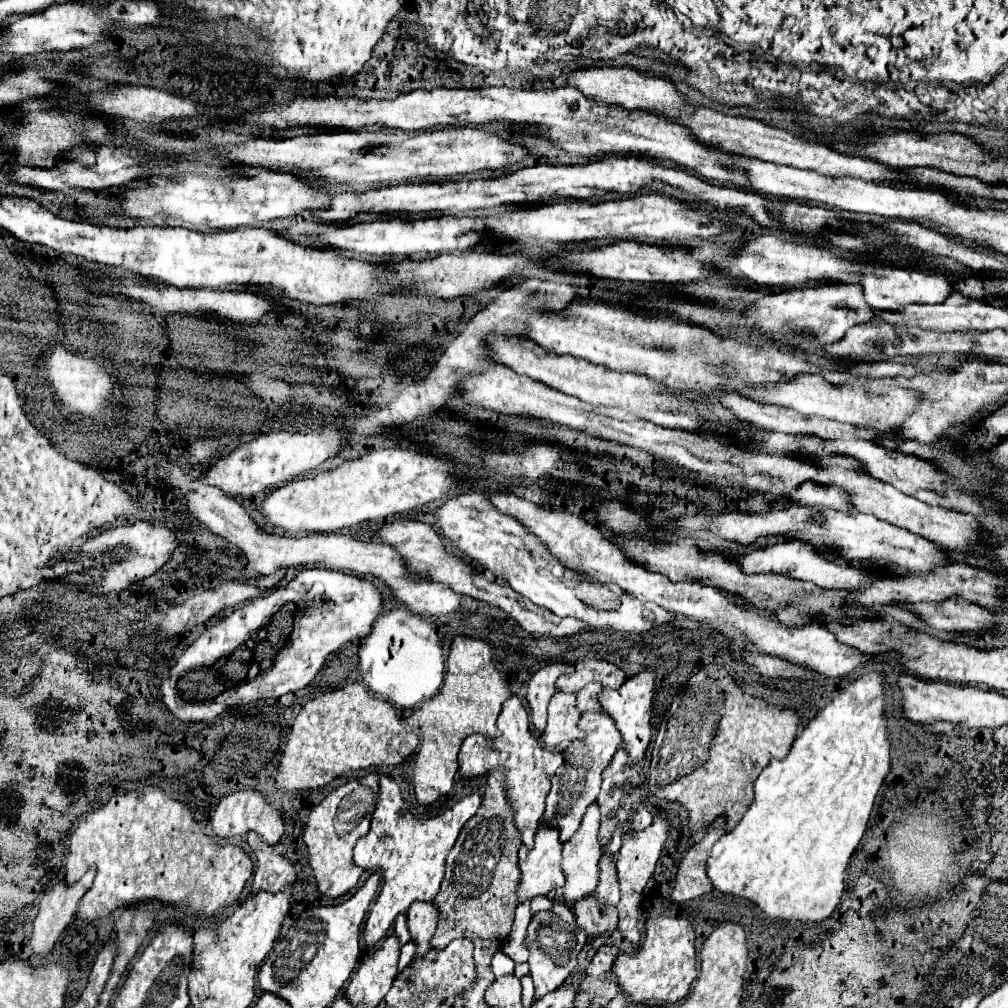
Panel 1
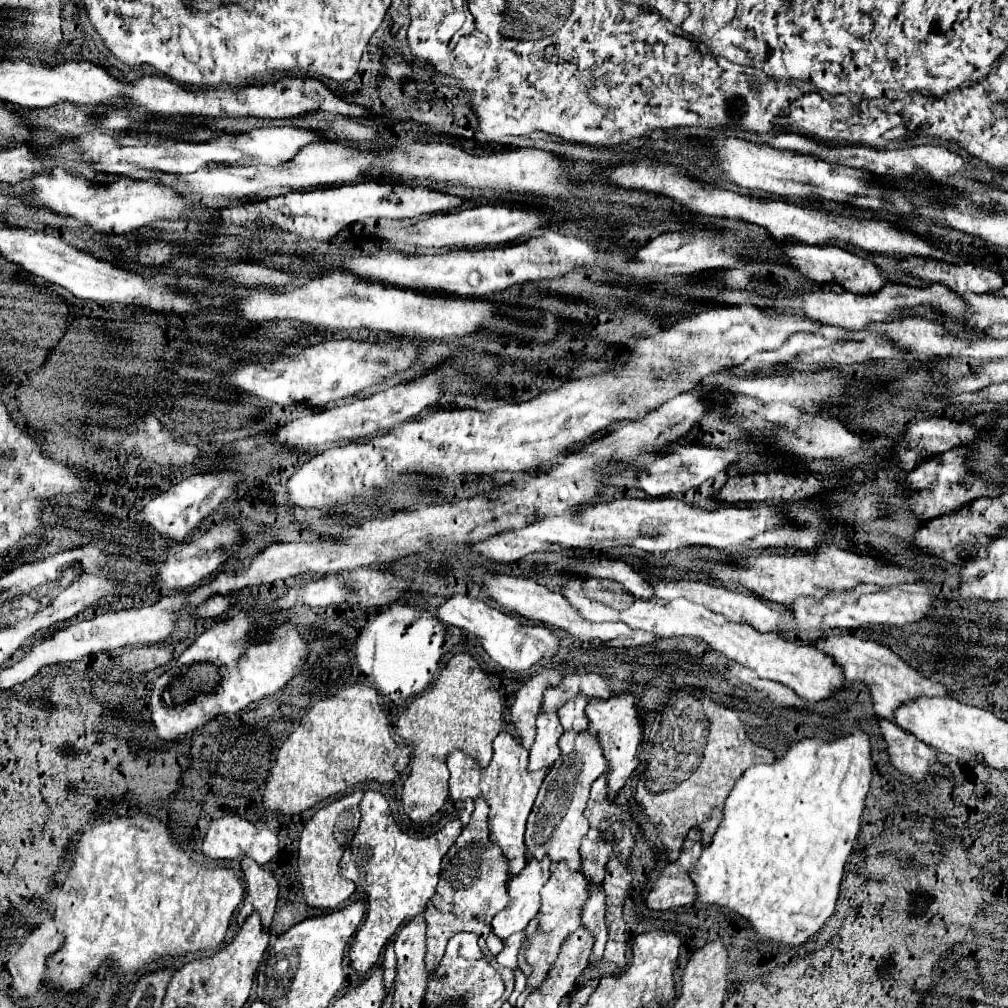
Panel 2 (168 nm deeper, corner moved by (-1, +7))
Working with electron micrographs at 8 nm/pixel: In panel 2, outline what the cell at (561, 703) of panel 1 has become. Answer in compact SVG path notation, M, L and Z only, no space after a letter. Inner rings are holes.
M540 713L536 719L536 739L528 757L528 771L552 767L560 757L558 739L564 733L556 713Z

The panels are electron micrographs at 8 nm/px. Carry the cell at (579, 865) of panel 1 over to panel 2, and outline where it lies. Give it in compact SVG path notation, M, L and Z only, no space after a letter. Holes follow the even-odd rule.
M560 863L554 867L548 883L544 885L544 889L540 891L540 917L538 917L538 927L536 933L532 937L528 937L528 945L524 951L524 959L526 963L532 967L530 977L526 979L526 987L536 991L542 981L548 977L550 969L554 967L554 961L564 945L564 941L580 927L580 911L584 907L584 903L588 901L588 881L586 877L576 871L572 873L566 863Z

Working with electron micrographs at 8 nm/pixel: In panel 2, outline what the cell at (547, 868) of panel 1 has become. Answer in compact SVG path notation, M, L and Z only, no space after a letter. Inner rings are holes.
M550 859L528 861L520 875L508 881L510 903L496 913L492 919L492 931L502 941L514 935L516 931L524 931L530 919L536 917L540 907L540 889L550 877Z

